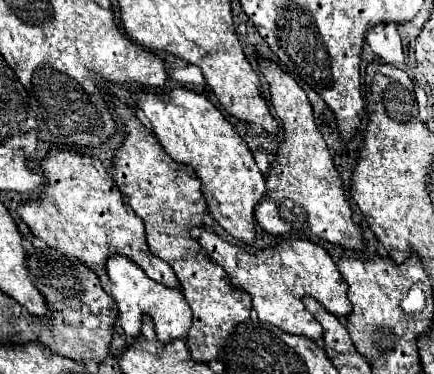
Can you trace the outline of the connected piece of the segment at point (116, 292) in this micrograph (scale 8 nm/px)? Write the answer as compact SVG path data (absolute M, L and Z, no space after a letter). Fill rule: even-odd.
M111 256L107 260L107 276L111 282L111 296L119 308L119 322L121 322L121 328L125 330L127 338L137 340L141 336L141 316L143 314L149 314L153 318L157 338L163 344L169 344L177 338L187 336L191 322L193 322L191 308L179 290L167 288L167 286L147 278L145 272L135 262L127 260L125 256Z

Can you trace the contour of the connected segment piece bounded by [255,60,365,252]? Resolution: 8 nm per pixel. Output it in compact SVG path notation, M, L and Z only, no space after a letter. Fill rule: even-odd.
M261 60L259 68L271 86L271 104L283 124L285 138L279 146L277 162L273 162L267 176L265 200L255 210L257 222L273 236L295 234L307 240L325 240L353 252L365 250L361 226L353 222L353 210L347 202L343 180L333 164L323 136L315 126L305 90L293 76L269 60Z

